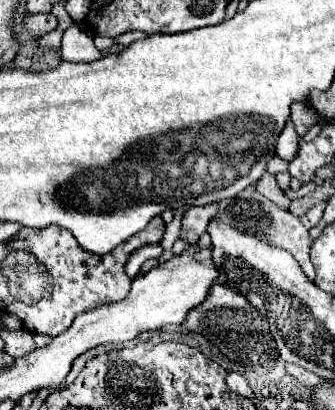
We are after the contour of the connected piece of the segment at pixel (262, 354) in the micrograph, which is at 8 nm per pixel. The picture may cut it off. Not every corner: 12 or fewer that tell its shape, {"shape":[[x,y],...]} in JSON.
{"shape":[[214,283],[184,325],[216,345],[248,381],[286,363],[264,317]]}

